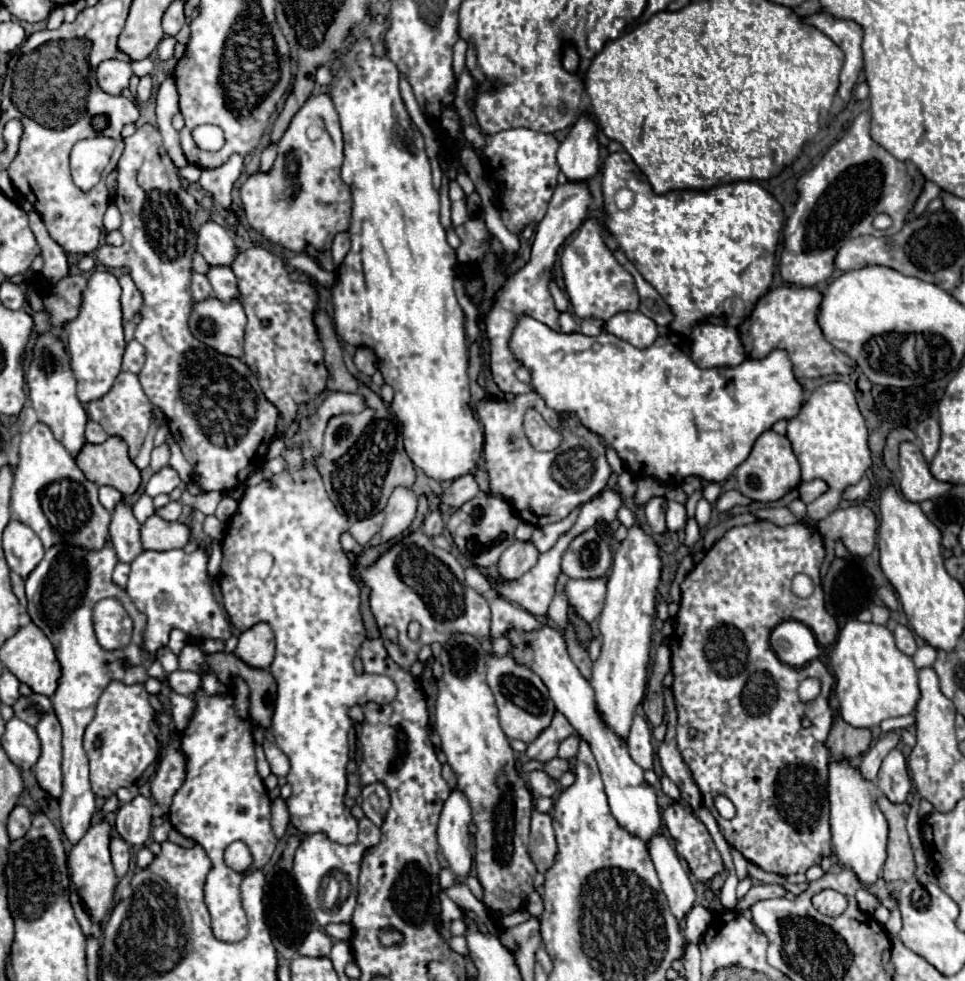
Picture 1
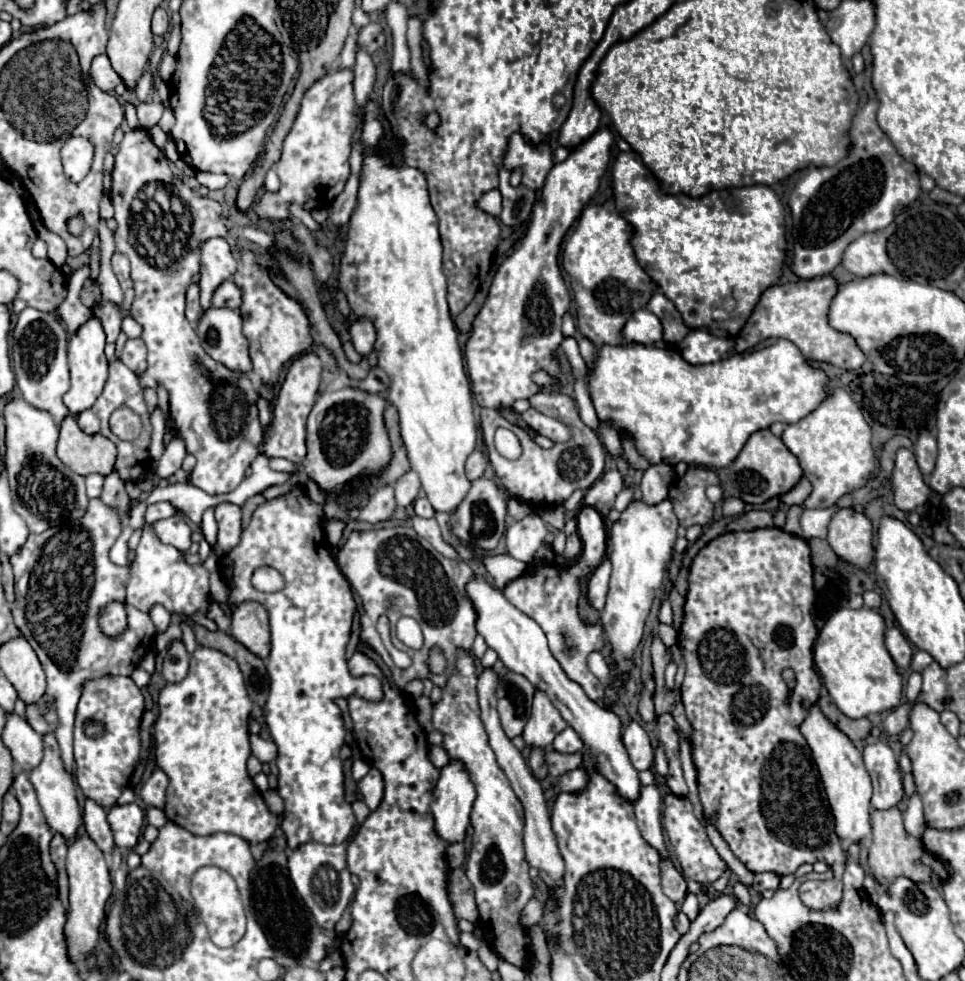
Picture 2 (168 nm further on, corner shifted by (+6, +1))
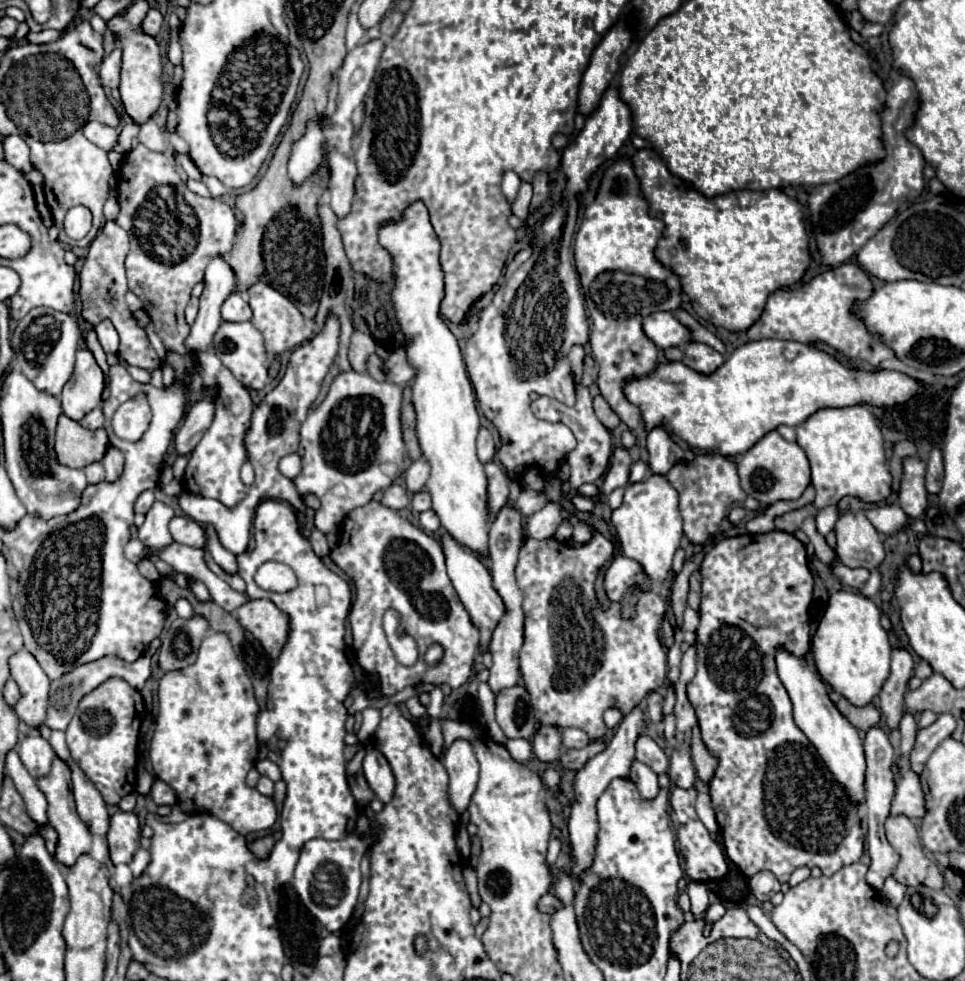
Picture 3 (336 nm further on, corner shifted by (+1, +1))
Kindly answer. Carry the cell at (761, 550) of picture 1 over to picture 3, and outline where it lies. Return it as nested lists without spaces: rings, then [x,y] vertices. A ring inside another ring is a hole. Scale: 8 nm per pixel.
[[[774,530],[770,534],[758,534],[758,536],[738,536],[738,538],[726,538],[718,542],[702,560],[700,564],[700,574],[702,574],[702,602],[700,602],[700,626],[696,630],[696,652],[698,652],[698,670],[696,676],[688,684],[688,700],[696,710],[698,724],[702,730],[702,740],[708,748],[708,752],[718,760],[718,768],[714,772],[714,778],[710,780],[708,787],[712,796],[712,806],[722,830],[724,846],[728,858],[740,866],[740,870],[746,876],[756,874],[758,870],[770,870],[776,874],[780,882],[788,882],[790,874],[800,868],[800,866],[818,866],[824,876],[836,874],[840,868],[846,864],[854,864],[862,856],[862,844],[864,844],[864,834],[858,824],[858,808],[848,802],[848,796],[844,794],[842,786],[832,778],[832,774],[826,770],[824,762],[820,760],[816,748],[812,742],[802,734],[802,730],[794,724],[792,718],[792,702],[790,696],[784,688],[784,684],[778,678],[776,672],[776,650],[786,648],[794,656],[804,658],[810,650],[810,626],[808,626],[808,606],[812,602],[812,588],[814,588],[814,578],[808,568],[808,556],[806,548],[800,540],[796,540],[788,532]]]

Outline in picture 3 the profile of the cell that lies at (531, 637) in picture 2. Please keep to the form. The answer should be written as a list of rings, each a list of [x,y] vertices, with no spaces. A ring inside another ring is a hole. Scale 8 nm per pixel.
[[[444,536],[442,538],[442,548],[444,548],[444,554],[446,554],[446,566],[448,566],[448,576],[462,600],[462,604],[466,606],[466,610],[470,612],[472,616],[472,622],[476,624],[476,628],[480,630],[480,644],[478,655],[474,660],[474,673],[476,670],[481,670],[484,668],[482,652],[490,648],[490,642],[492,642],[492,634],[496,630],[496,626],[500,624],[500,618],[508,612],[506,610],[506,604],[504,600],[500,598],[498,590],[492,586],[492,574],[490,570],[476,558],[472,556],[470,552],[466,552],[456,540],[452,540],[450,536]]]

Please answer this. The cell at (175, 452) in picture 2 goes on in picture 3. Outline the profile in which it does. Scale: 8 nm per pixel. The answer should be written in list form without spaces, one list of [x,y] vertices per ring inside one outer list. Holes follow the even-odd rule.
[[[214,388],[212,390],[206,390],[206,396],[202,400],[198,400],[190,408],[190,412],[188,412],[182,428],[174,436],[174,444],[176,444],[178,456],[190,454],[196,448],[196,444],[200,442],[200,438],[204,436],[206,428],[212,424],[214,396],[216,396],[216,390]]]

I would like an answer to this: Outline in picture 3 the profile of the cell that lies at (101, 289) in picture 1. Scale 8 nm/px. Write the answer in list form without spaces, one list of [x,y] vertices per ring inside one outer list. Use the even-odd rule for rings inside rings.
[[[84,348],[76,352],[76,368],[62,390],[62,410],[68,418],[80,420],[102,402],[104,372],[96,364],[94,354]]]

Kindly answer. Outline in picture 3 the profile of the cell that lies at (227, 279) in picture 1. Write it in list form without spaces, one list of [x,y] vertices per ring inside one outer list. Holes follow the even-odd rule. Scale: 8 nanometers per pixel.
[[[232,292],[222,304],[222,318],[228,322],[246,322],[252,318],[252,310],[242,292]]]

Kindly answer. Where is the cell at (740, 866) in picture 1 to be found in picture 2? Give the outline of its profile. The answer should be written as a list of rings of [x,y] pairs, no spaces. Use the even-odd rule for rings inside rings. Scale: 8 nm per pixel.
[[[739,882],[739,884],[735,884],[735,888],[733,888],[733,894],[735,894],[737,902],[741,902],[741,906],[747,906],[747,908],[751,908],[751,906],[753,906],[753,902],[751,902],[751,896],[749,896],[749,890],[747,890],[747,886],[743,886],[741,882]]]

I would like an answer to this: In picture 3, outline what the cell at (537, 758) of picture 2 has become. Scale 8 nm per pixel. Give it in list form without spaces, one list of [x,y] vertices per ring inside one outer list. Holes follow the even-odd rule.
[[[540,726],[532,738],[532,750],[534,756],[540,762],[556,762],[558,754],[562,750],[562,742],[560,742],[560,728],[554,726]]]

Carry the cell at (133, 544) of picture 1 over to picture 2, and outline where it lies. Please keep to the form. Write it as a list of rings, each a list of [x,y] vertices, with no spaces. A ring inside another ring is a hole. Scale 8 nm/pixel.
[[[113,470],[111,474],[105,476],[105,484],[103,484],[103,494],[101,494],[103,502],[117,508],[121,514],[121,520],[127,520],[127,512],[129,512],[129,496],[125,492],[125,484],[119,478],[119,474]]]

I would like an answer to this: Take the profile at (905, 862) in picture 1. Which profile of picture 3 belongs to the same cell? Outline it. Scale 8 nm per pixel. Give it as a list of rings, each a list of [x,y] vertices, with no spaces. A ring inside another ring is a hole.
[[[904,814],[888,816],[886,834],[890,846],[900,854],[900,862],[894,868],[892,878],[906,886],[924,884],[936,890],[944,886],[942,872],[930,858],[924,856],[916,826],[910,822],[910,818],[906,818]]]

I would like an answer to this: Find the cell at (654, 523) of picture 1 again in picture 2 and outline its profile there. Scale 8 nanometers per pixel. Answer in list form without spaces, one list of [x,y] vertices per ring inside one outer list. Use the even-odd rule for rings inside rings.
[[[659,462],[659,464],[651,464],[641,480],[641,492],[643,492],[643,500],[647,504],[657,504],[661,500],[667,498],[667,490],[669,484],[675,478],[675,470],[669,462]]]

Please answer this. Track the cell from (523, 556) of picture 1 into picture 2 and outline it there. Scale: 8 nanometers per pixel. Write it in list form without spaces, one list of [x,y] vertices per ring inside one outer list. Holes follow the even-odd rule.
[[[529,514],[507,530],[507,554],[521,562],[531,562],[539,546],[545,542],[547,524],[537,514]]]

